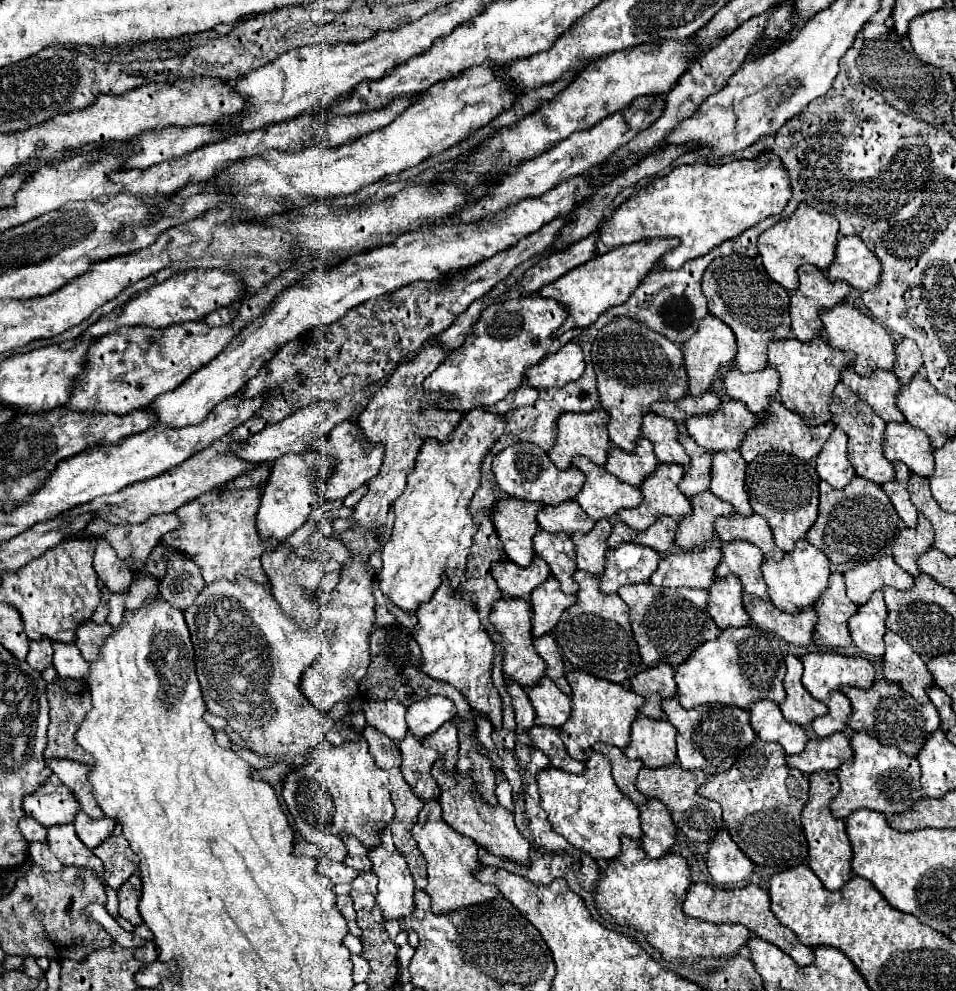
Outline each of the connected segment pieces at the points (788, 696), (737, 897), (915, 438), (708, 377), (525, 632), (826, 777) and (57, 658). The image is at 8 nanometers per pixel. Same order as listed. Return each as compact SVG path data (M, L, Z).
M785 656L785 666L787 666L785 680L783 680L785 702L779 704L783 718L787 722L809 724L811 720L815 720L815 716L827 714L827 706L815 700L813 696L809 696L809 692L801 684L801 674L803 674L801 660L795 656Z
M697 882L697 884L691 884L687 888L687 896L683 900L683 912L687 916L693 916L693 918L701 918L701 920L707 920L707 922L737 922L737 924L743 924L747 926L755 936L775 944L777 948L781 948L785 954L789 954L799 966L807 966L813 962L813 950L807 948L805 944L801 944L797 940L797 936L779 924L779 920L773 916L771 908L769 908L769 894L755 886L755 884L747 884L743 888L715 888L715 886L709 886L709 884L703 884L703 882Z
M887 422L883 454L889 462L903 462L907 468L923 478L931 476L933 448L927 434L913 428L909 422Z
M707 314L701 322L697 332L681 344L683 350L683 364L687 370L687 384L689 384L689 394L691 396L701 396L705 390L713 388L715 376L733 364L735 360L735 336L727 324L723 324L719 318Z
M501 598L493 604L489 622L497 632L503 636L503 672L519 682L523 688L537 684L539 678L545 674L545 664L543 658L535 652L531 640L531 606L523 598Z
M813 772L809 774L809 800L801 812L803 832L809 844L809 868L829 890L839 890L851 876L851 842L847 840L845 822L831 816L829 800L835 798L839 790L839 780L833 772Z
M53 644L53 668L57 676L71 680L87 680L89 664L83 660L75 644Z

